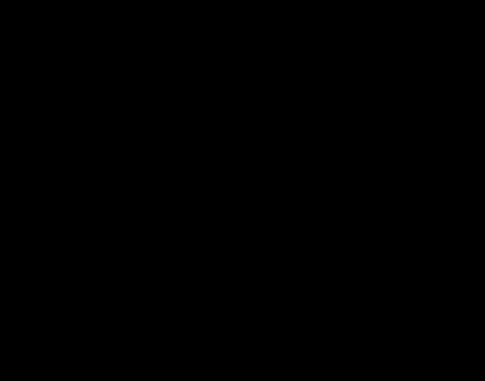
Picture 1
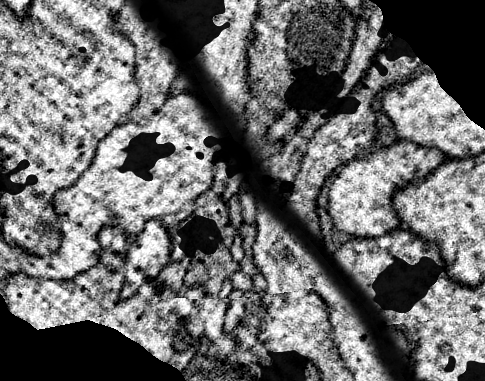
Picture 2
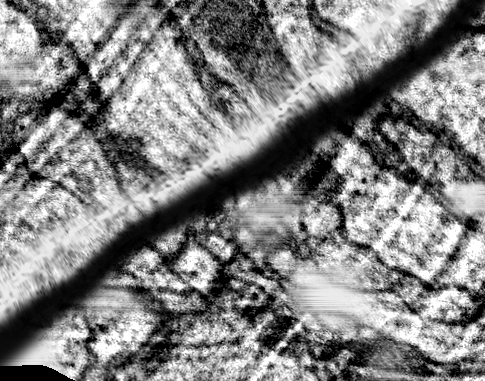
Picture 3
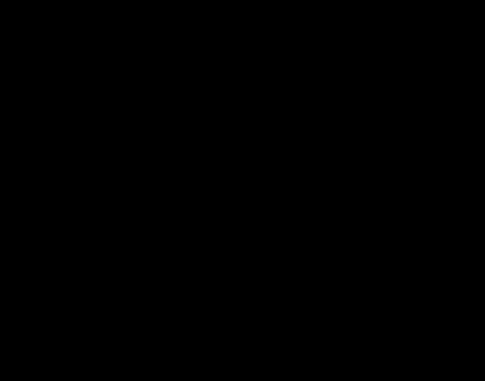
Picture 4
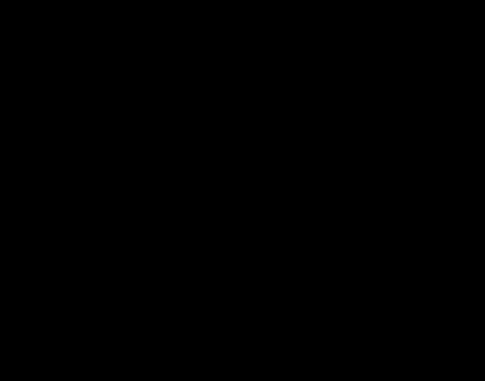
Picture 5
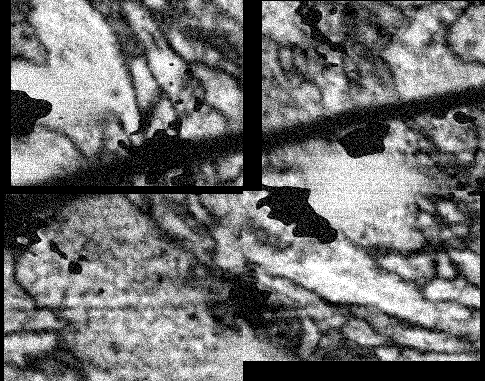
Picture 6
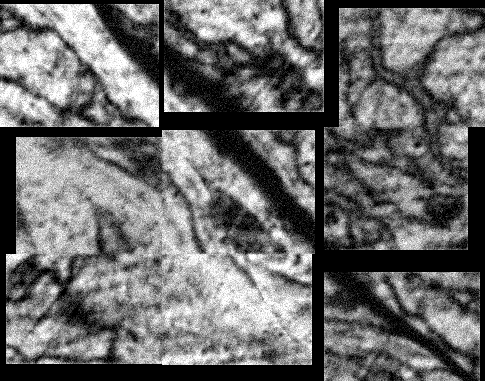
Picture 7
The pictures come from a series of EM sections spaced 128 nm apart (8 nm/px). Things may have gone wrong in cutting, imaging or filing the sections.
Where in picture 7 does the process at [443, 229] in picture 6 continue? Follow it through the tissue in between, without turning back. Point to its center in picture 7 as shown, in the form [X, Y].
[364, 233]

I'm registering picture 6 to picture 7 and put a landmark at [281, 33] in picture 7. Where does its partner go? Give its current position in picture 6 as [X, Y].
[330, 84]

